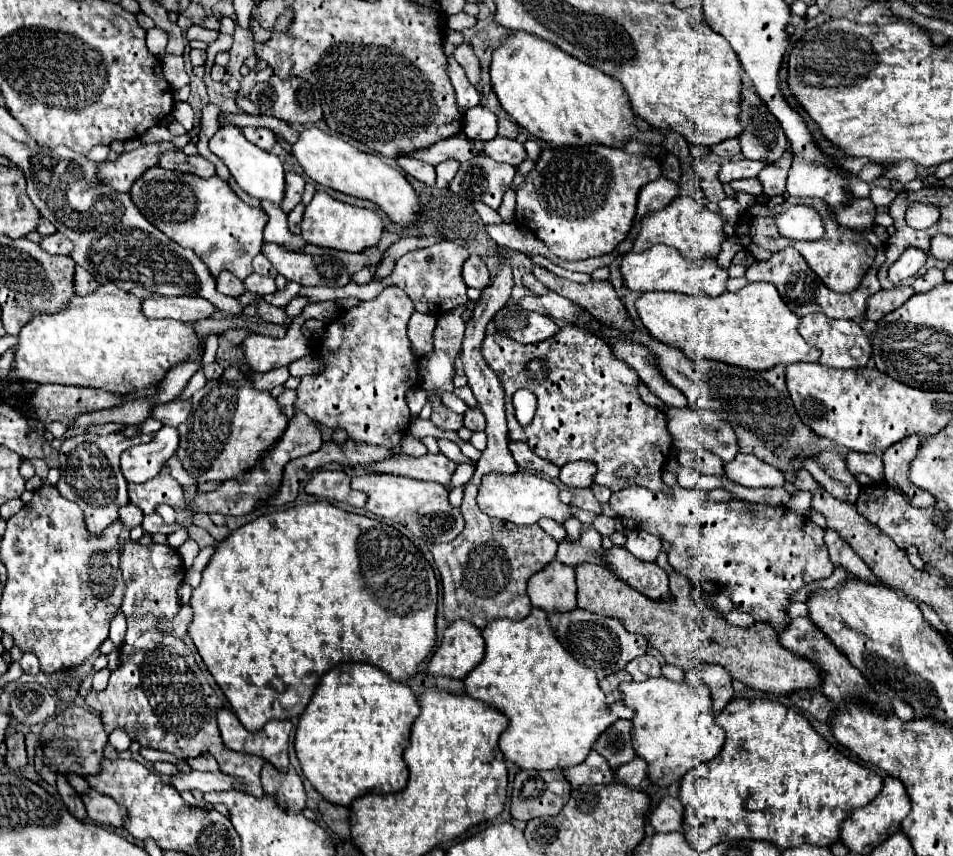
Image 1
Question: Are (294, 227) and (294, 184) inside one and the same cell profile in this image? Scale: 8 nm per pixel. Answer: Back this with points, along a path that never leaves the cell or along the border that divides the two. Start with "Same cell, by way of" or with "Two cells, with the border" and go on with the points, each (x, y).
Two cells, with the border (287, 215), (291, 213), (291, 210), (295, 209), (295, 206), (297, 206), (297, 204), (301, 203)

